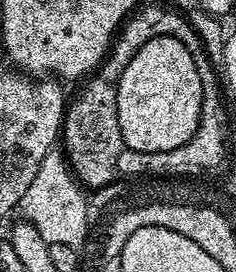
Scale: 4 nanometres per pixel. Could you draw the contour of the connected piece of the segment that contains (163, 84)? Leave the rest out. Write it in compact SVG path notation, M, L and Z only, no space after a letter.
M157 36L132 54L132 62L124 66L124 74L118 83L116 110L120 114L120 134L123 135L125 147L132 152L167 152L176 150L188 142L198 132L198 123L202 113L202 75L196 70L188 46L175 36Z

